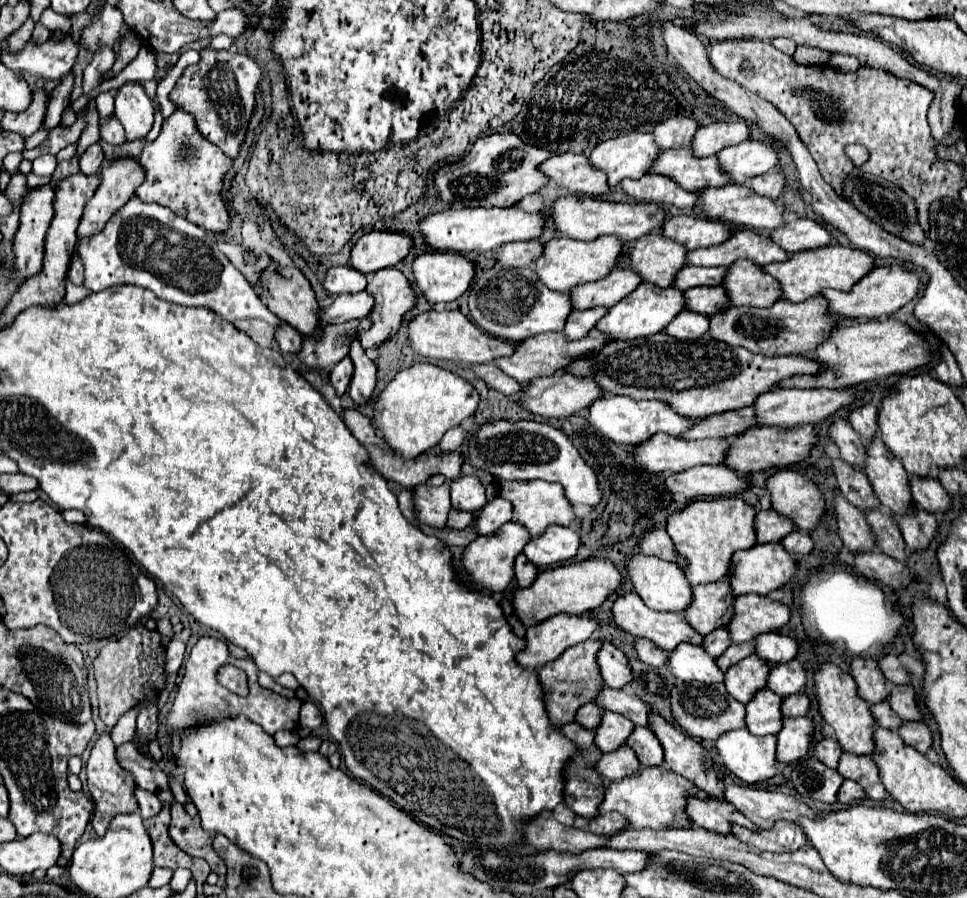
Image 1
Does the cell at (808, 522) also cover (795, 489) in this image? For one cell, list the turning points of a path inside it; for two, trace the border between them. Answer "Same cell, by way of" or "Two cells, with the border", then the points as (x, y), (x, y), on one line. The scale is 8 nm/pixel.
Same cell, by way of (796, 508)

